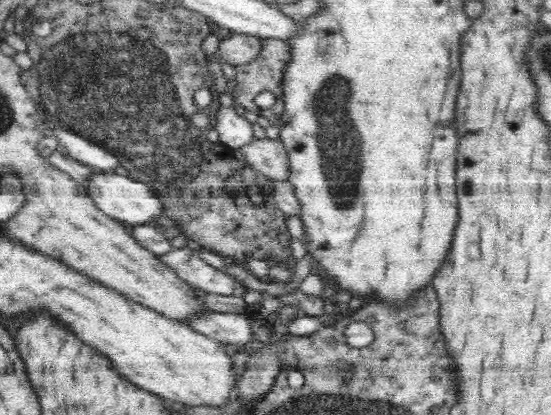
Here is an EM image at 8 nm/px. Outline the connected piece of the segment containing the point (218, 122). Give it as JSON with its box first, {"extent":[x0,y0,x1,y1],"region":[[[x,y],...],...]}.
{"extent":[214,106,255,150],"region":[[[222,106],[217,109],[214,128],[220,135],[219,143],[233,150],[249,145],[255,139],[253,124],[231,107]]]}

